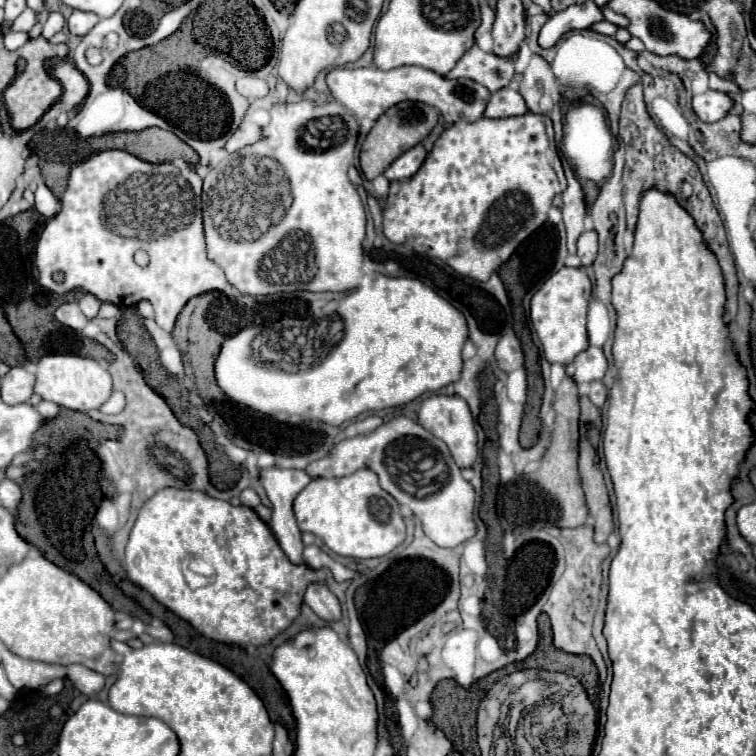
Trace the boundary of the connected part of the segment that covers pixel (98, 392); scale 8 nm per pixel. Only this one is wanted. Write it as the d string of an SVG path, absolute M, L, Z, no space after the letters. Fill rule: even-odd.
M49 354L37 362L35 394L39 394L43 400L55 402L69 410L89 412L101 408L111 398L113 384L107 368L93 358L83 358L75 354Z

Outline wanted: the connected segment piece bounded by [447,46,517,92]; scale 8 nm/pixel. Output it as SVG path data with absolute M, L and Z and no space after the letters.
M473 46L447 74L447 78L471 78L487 86L491 92L497 92L511 84L515 74L515 58L515 54L503 58Z

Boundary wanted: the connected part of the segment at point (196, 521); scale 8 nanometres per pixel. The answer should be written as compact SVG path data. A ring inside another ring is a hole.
M163 488L139 510L125 548L127 576L157 602L187 620L199 634L237 646L263 646L293 624L301 612L309 584L319 582L317 570L293 564L281 550L271 528L249 506L233 506L203 490Z

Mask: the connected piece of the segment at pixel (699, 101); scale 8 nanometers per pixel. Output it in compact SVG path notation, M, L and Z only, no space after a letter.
M707 90L701 96L693 96L693 110L703 122L717 122L729 114L733 100L725 92Z

